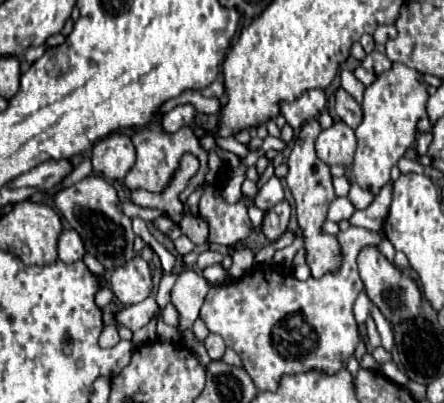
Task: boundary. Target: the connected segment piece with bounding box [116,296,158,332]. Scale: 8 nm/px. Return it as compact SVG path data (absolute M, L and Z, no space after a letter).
M150 296L146 300L142 300L140 304L132 304L132 306L126 306L122 308L118 314L116 314L116 322L130 328L132 332L140 330L142 326L148 324L148 320L158 312L158 306L156 306L156 300Z

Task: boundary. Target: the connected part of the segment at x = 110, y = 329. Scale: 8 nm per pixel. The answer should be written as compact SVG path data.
M116 324L106 326L104 332L102 332L102 336L100 336L100 346L102 348L112 348L118 342L120 342L120 336L118 336L118 330L116 330Z

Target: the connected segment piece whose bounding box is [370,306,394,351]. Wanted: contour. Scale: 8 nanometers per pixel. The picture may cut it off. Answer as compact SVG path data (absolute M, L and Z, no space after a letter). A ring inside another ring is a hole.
M376 306L370 310L370 314L372 314L372 318L374 318L376 326L378 326L378 332L380 332L380 338L382 338L382 346L391 351L392 346L394 346L394 336L392 336L392 328L390 328L388 320L380 314L380 310Z

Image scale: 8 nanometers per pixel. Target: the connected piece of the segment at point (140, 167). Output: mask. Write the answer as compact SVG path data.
M154 120L152 124L148 124L148 126L144 126L142 130L138 130L138 132L134 132L132 134L132 144L134 144L134 148L136 148L136 164L132 166L132 170L126 174L126 178L124 178L124 184L130 188L130 190L136 190L136 188L144 188L144 190L148 190L148 192L164 192L164 188L168 188L170 186L170 182L172 182L172 174L180 168L180 158L184 156L184 154L194 154L196 158L198 158L198 162L200 162L200 168L198 168L198 172L188 180L188 186L184 188L184 192L180 194L180 200L182 202L186 202L186 198L204 182L204 174L206 174L206 170L208 170L208 152L200 146L200 142L198 142L198 138L196 138L196 134L192 132L192 128L188 126L188 128L182 128L182 130L178 130L178 132L174 132L174 134L168 134L168 132L164 132L162 128L160 128L160 122L158 120Z

